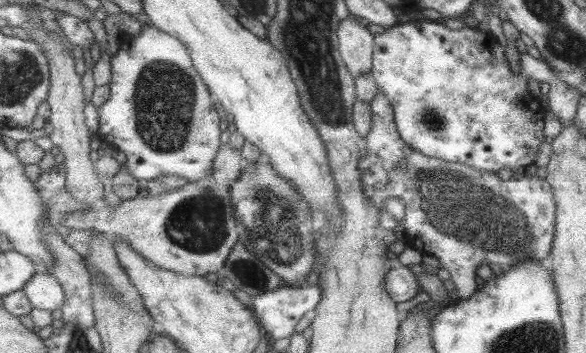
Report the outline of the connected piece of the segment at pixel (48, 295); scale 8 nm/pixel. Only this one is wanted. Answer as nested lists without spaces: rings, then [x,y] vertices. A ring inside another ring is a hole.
[[[38,272],[24,288],[34,307],[39,309],[61,309],[66,302],[66,292],[59,279],[49,272]]]

